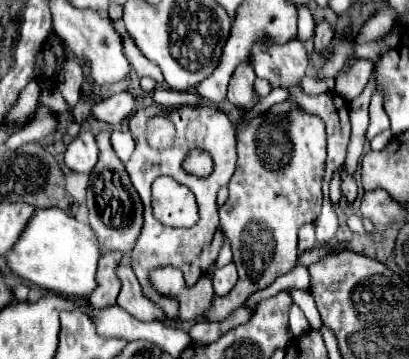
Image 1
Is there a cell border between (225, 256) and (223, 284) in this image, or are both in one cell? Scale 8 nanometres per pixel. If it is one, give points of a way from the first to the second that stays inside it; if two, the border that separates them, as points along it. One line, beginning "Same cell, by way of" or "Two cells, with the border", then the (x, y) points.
Two cells, with the border (212, 280), (214, 273), (217, 269), (225, 266), (227, 263), (233, 262)

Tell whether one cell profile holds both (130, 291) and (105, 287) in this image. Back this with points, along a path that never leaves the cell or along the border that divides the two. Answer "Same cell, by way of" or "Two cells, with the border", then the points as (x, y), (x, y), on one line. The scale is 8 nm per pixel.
Two cells, with the border (117, 303), (117, 297), (120, 293), (121, 282), (120, 279), (116, 276), (115, 269), (117, 263), (120, 263), (124, 260)

